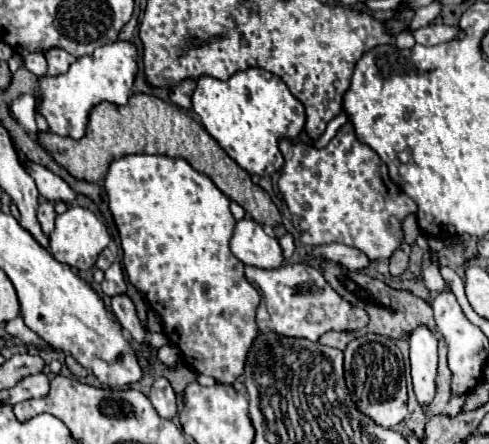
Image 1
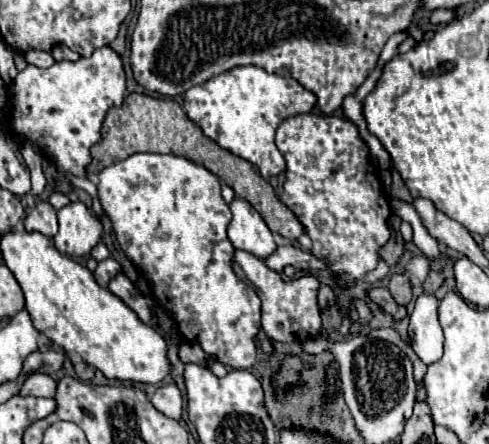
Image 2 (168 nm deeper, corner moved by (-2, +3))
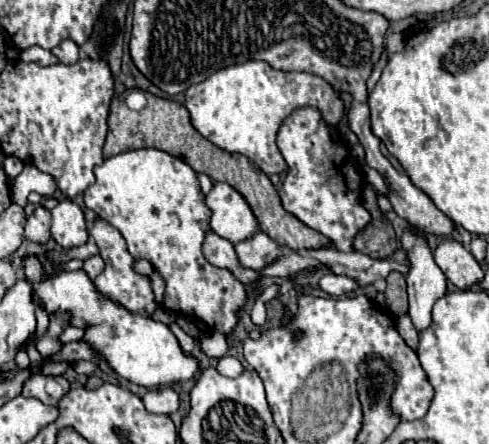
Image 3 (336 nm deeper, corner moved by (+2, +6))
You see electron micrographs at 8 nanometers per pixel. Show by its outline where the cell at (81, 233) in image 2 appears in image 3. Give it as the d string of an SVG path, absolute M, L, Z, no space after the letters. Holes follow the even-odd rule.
M64 198L52 210L52 238L66 250L76 248L88 240L86 218L76 202Z

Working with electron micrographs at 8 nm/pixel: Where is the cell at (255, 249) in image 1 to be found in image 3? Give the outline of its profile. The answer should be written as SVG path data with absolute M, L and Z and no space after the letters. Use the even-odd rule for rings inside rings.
M216 182L212 192L206 196L206 204L212 210L210 226L218 236L238 244L256 234L258 220L244 196L232 186Z

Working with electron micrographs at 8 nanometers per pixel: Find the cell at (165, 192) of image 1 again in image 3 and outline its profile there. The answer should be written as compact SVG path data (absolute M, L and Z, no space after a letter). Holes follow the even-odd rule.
M142 148L122 152L104 160L100 166L94 168L96 182L86 188L84 204L94 210L102 220L114 226L126 240L128 252L134 258L146 258L154 270L162 276L166 290L164 290L164 308L174 310L180 316L190 316L200 320L208 330L220 332L226 338L234 334L240 322L240 310L248 302L248 294L244 284L224 268L216 268L204 260L202 244L210 228L212 210L204 204L204 194L200 190L198 174L180 158L174 158L156 148Z

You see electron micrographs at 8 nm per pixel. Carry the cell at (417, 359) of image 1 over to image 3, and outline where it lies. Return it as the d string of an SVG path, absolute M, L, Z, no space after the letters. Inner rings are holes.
M406 230L402 236L402 246L410 258L410 274L406 276L410 296L408 316L414 328L422 332L424 328L428 328L428 324L432 324L430 310L434 302L446 294L446 278L436 266L424 236Z

